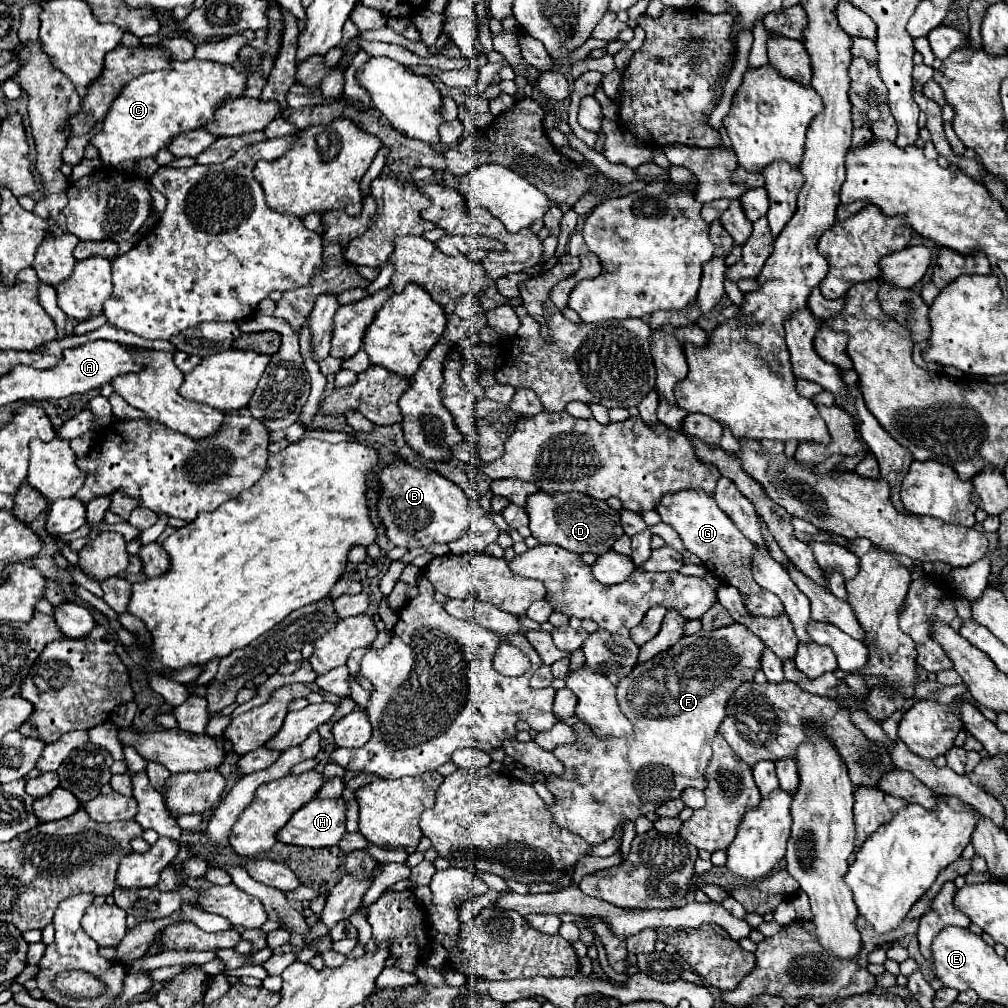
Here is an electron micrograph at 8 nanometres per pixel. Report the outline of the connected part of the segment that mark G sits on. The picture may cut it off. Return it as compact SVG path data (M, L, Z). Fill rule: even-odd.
M681 490L675 494L665 494L659 502L655 512L661 516L661 522L669 524L681 538L685 550L697 554L705 568L713 572L723 584L731 584L739 590L743 604L749 614L753 616L779 616L783 614L783 604L773 596L773 592L761 588L757 582L753 582L751 576L751 554L767 552L767 548L757 548L753 542L749 542L739 528L721 512L715 498L701 492L701 490Z

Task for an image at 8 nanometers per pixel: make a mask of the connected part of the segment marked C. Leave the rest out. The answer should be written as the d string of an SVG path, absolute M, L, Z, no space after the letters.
M191 58L185 62L173 60L171 68L167 68L167 70L141 74L141 76L133 78L129 84L125 84L121 94L113 100L109 112L105 114L105 118L101 122L101 130L89 142L99 150L99 158L105 166L117 166L125 160L151 158L157 150L167 148L173 136L201 128L203 124L207 124L223 100L239 98L239 96L243 96L243 90L245 90L245 74L237 72L229 64L197 60L197 58Z

